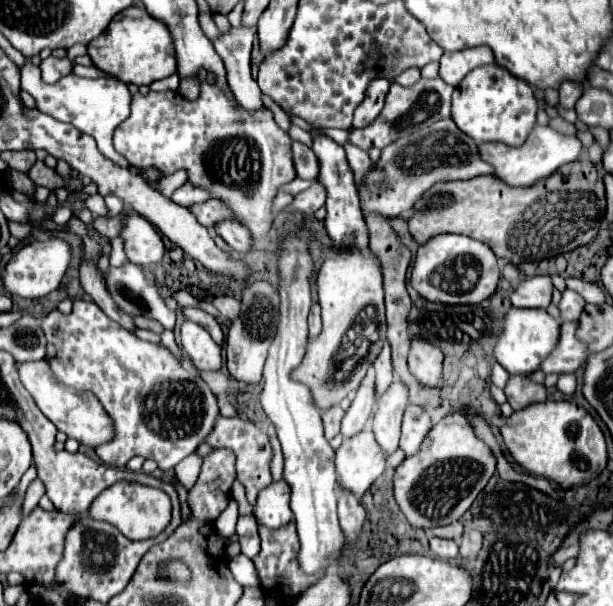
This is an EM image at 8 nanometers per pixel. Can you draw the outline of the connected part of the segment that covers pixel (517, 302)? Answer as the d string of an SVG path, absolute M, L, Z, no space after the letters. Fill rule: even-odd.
M533 276L523 280L511 294L515 308L547 308L553 296L551 276Z

